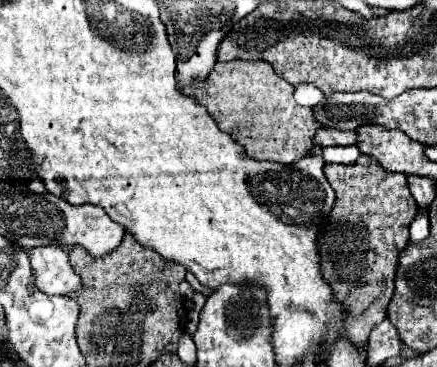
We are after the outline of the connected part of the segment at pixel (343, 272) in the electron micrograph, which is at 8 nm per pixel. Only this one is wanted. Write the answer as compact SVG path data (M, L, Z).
M361 154L355 164L325 164L325 176L337 198L327 226L317 238L321 274L333 288L333 298L345 306L343 326L337 334L349 338L361 350L373 326L387 316L399 252L409 242L409 224L419 208L409 192L405 174L383 170L373 156Z

